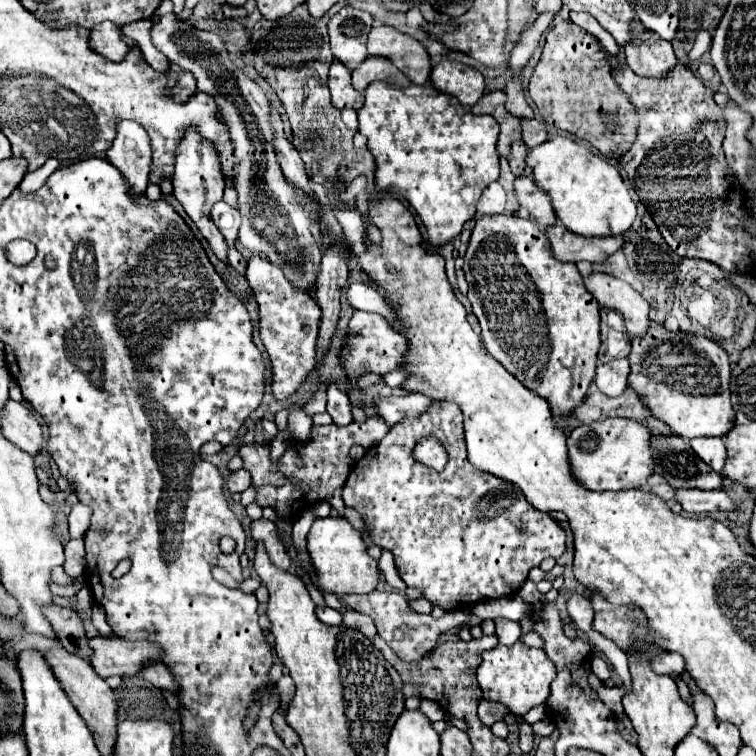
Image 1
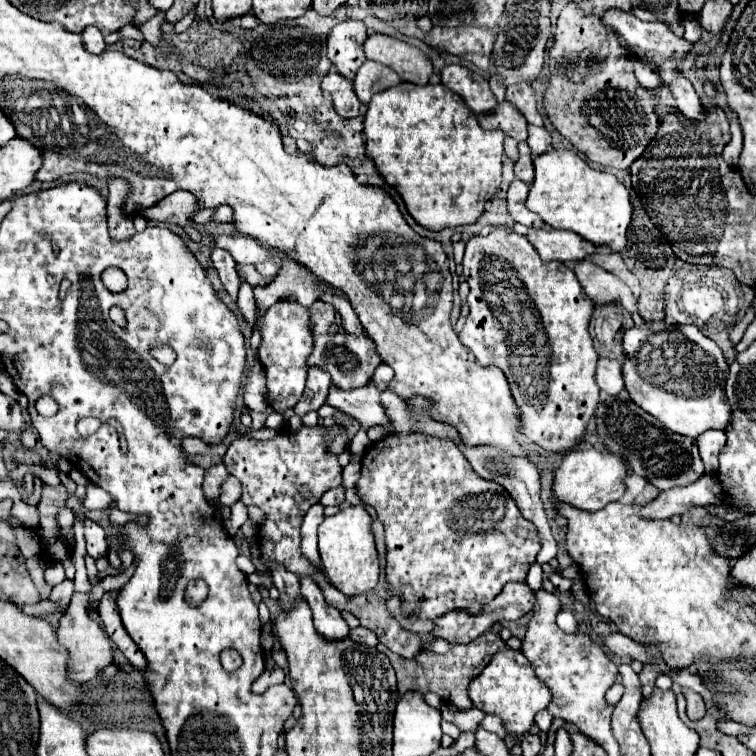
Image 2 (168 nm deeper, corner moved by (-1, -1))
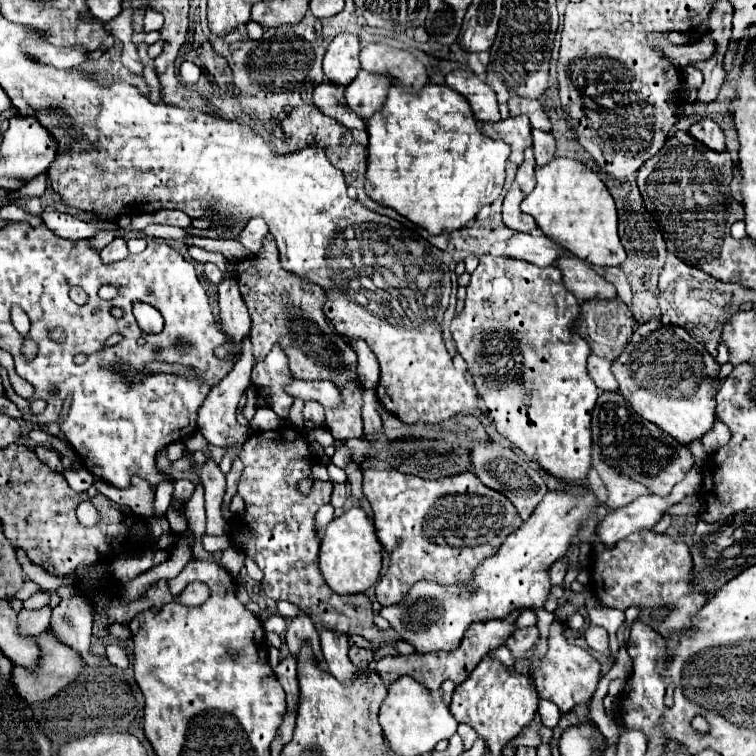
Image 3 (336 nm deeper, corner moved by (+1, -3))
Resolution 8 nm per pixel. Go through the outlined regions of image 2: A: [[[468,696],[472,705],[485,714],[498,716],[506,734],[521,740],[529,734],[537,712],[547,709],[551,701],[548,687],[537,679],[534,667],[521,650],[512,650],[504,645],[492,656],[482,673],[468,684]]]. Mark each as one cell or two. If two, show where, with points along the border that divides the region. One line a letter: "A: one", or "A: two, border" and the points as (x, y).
A: one

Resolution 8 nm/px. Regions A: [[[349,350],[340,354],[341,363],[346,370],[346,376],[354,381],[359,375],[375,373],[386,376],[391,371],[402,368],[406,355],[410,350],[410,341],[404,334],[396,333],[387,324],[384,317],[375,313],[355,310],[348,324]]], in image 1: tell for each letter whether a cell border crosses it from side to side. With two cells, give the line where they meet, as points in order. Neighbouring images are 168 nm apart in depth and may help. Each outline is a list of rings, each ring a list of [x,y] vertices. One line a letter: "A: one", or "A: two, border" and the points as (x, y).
A: one

